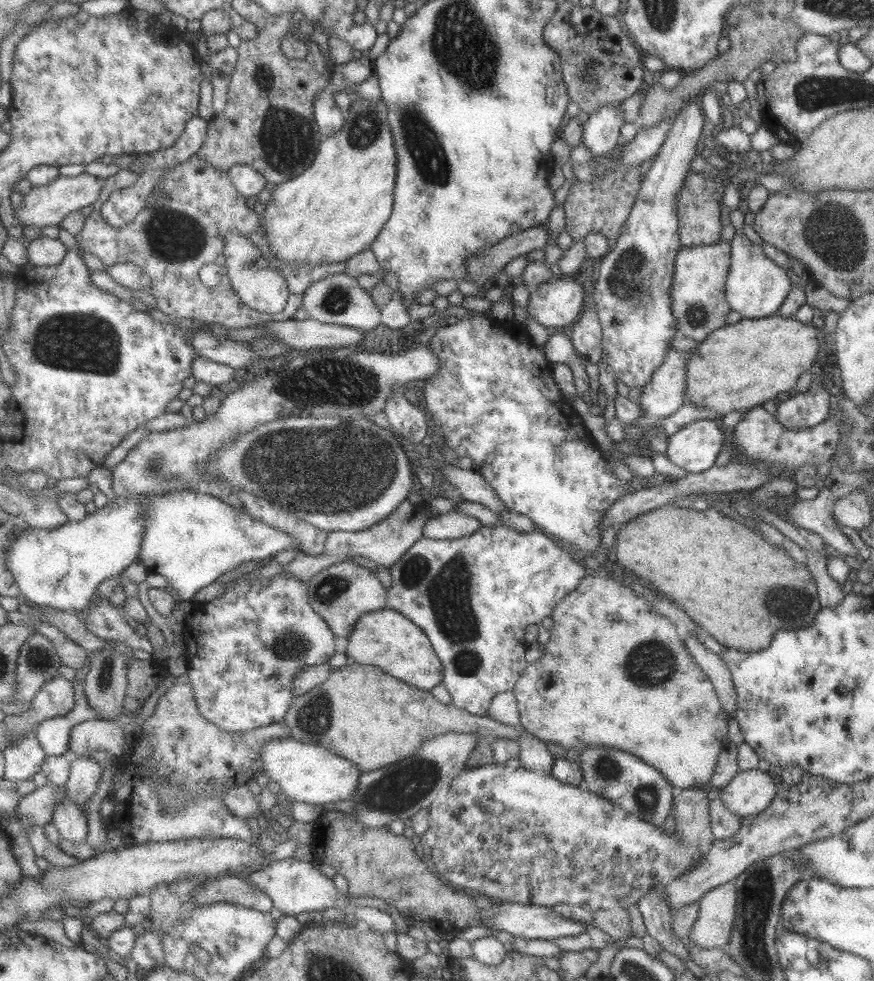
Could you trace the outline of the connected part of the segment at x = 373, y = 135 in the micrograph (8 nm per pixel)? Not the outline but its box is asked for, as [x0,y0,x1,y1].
[261,99,399,266]

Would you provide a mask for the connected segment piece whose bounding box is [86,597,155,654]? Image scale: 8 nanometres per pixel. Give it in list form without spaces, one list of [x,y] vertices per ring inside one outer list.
[[[103,597],[101,601],[97,601],[97,605],[87,617],[87,628],[107,642],[121,642],[135,650],[152,654],[155,647],[147,636],[139,636],[133,626],[127,623],[127,613],[123,612],[122,608],[113,606],[109,602],[110,599],[110,597]]]

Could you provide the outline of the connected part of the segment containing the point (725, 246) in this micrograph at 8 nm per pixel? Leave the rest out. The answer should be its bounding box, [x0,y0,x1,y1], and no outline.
[669,240,730,342]

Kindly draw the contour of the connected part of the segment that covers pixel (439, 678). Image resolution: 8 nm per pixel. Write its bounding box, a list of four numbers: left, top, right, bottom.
[346,607,446,691]

